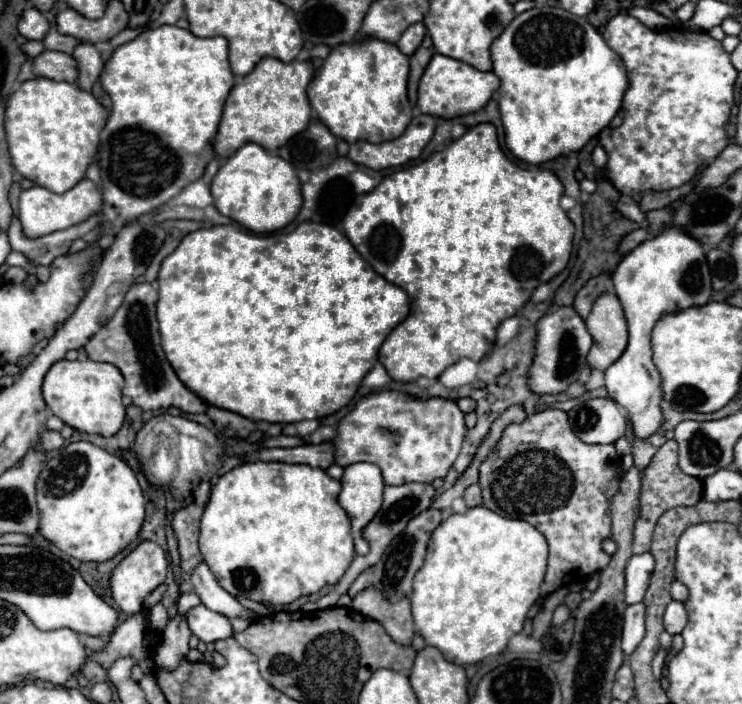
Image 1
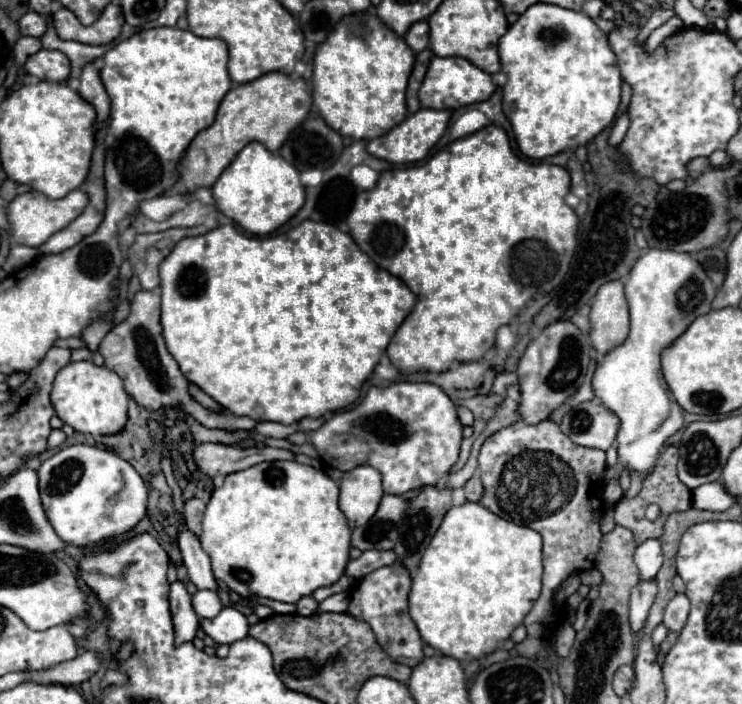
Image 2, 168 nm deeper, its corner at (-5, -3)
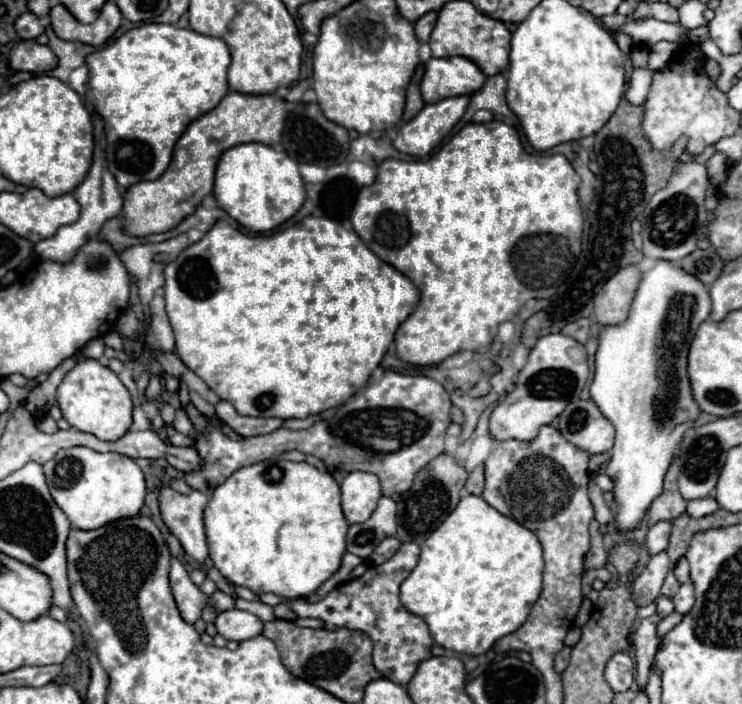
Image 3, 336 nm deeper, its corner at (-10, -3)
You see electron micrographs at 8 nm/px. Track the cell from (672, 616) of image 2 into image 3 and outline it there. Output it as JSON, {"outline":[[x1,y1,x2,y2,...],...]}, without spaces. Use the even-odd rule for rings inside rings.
{"outline":[[689,581,689,583,683,583,677,591,677,595,673,597,673,603,675,603,675,611,679,611,681,615,685,615,693,603,695,603,695,585]]}

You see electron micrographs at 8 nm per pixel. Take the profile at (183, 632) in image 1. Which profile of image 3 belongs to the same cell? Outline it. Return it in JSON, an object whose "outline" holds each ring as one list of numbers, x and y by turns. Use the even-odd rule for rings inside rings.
{"outline":[[171,557,169,579,171,579,173,597,177,601,181,617,189,623,195,623,201,617,201,609,205,607,209,597,201,593,201,589,189,579,185,563,179,557]]}

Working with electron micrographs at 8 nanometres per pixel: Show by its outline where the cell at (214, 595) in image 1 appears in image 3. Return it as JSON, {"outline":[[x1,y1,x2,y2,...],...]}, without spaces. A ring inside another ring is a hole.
{"outline":[[171,487,159,489,159,511,171,533,177,535,187,555,197,563,207,559,207,543,203,529,203,511,207,505,207,495,201,491,191,491,183,495]]}

